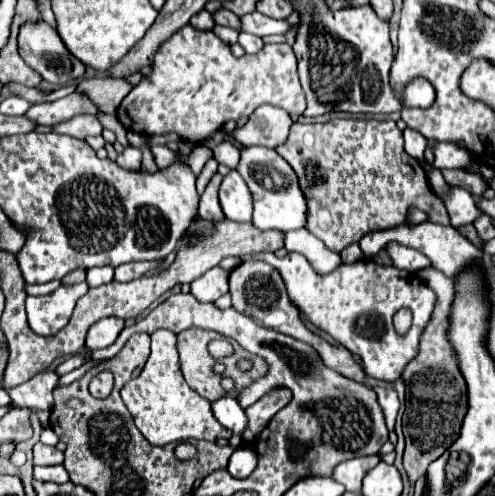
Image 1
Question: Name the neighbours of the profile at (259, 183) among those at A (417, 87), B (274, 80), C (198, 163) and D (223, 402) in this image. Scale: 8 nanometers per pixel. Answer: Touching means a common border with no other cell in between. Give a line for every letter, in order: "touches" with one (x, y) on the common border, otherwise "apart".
A: apart
B: apart
C: apart
D: apart

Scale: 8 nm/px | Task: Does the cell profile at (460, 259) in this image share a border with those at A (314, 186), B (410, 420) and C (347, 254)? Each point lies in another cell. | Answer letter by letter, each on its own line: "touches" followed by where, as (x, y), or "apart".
A: touches (394, 227)
B: touches (442, 272)
C: touches (361, 250)

